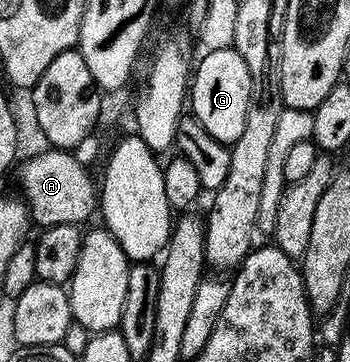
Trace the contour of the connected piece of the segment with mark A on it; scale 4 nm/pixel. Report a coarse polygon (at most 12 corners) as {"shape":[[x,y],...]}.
{"shape":[[54,147],[19,169],[36,226],[96,216],[97,181]]}

